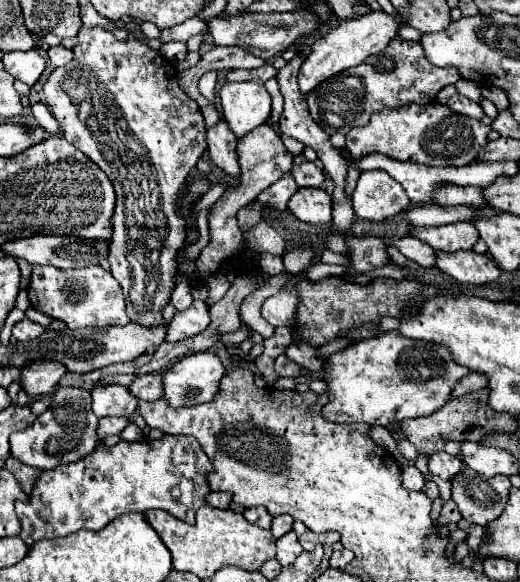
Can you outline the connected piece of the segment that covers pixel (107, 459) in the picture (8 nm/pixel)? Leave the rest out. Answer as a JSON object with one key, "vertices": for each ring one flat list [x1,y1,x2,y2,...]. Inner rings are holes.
{"vertices":[[164,435,162,439,146,437,144,441,134,443,120,441,114,447,106,447,104,443,100,443,100,449,84,457,84,461,76,461,72,465,58,465,52,471,44,471,32,489,30,503,16,503,16,513,22,523,20,537,28,547,32,547,40,539,64,537,80,529,98,531,128,511,144,513,150,509,164,509,176,515,180,521,192,525,196,511,206,505,206,495,210,493,206,475,210,471,212,463,194,437,184,435]]}

